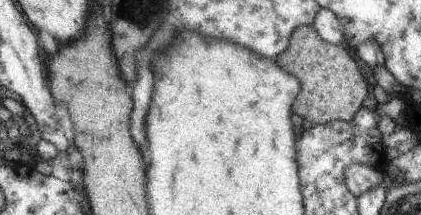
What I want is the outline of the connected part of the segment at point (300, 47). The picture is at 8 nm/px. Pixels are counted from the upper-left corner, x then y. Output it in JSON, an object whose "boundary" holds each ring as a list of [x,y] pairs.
{"boundary":[[[300,25],[292,30],[286,50],[274,58],[276,64],[294,75],[300,82],[300,92],[290,110],[312,124],[344,121],[354,118],[368,95],[368,84],[362,79],[362,66],[345,45],[335,45],[318,38],[311,25]]]}

